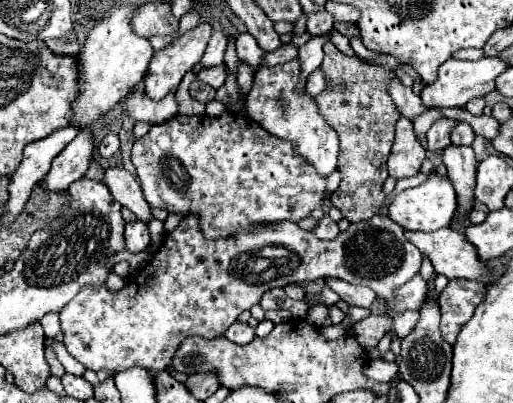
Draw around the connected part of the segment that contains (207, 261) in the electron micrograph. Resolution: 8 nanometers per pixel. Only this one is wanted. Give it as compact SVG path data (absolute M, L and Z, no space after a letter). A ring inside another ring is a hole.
M194 213L194 215L186 215L180 221L180 225L166 235L164 245L158 249L158 253L150 259L150 263L144 265L144 269L128 277L124 289L112 293L106 285L102 285L98 289L82 287L78 291L78 295L64 307L64 311L60 311L64 345L74 359L78 359L86 369L92 369L92 371L106 369L112 373L120 373L130 367L146 367L152 371L162 371L168 367L174 351L178 349L184 337L188 335L222 337L224 331L236 321L236 317L242 311L248 311L252 305L260 301L266 289L286 287L288 283L332 277L332 279L344 279L354 285L360 283L370 287L378 295L378 299L388 309L392 309L396 301L396 289L402 287L418 273L420 263L422 263L420 251L416 251L416 247L412 247L412 243L406 239L404 229L392 223L392 219L386 215L376 215L360 223L350 223L350 227L338 233L336 239L322 241L312 231L304 231L290 221L264 223L252 229L238 231L236 235L230 235L230 237L206 239L200 229L200 215ZM270 245L284 249L286 257L274 257L270 267L262 273L244 273L244 277L238 277L234 273L236 259L242 253L258 253Z

